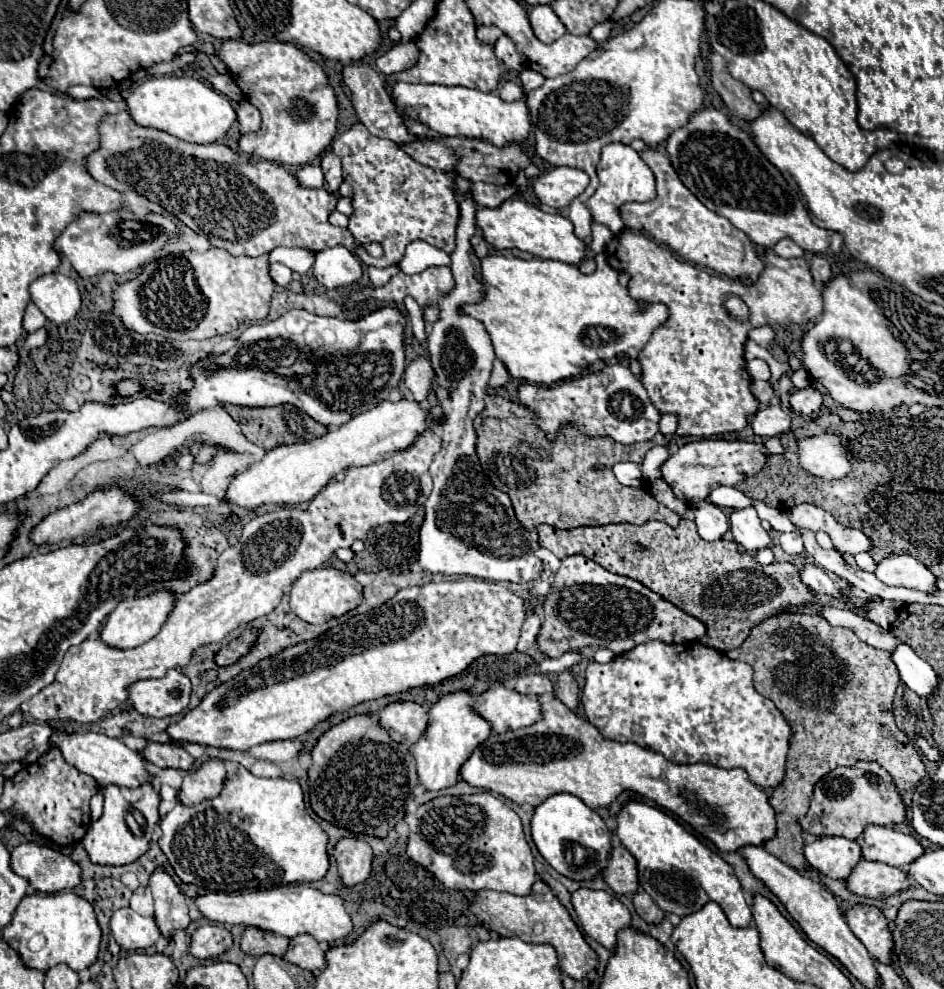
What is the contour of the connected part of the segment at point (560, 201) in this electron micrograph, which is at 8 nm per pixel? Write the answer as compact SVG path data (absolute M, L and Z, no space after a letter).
M556 168L540 174L534 182L534 192L542 204L554 208L568 208L568 204L580 196L588 186L588 176L576 168Z

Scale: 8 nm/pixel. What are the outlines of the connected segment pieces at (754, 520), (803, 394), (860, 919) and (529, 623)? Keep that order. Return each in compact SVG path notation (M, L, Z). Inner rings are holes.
M754 506L734 508L730 512L730 530L732 530L734 540L750 554L754 554L760 548L774 546L770 542L768 532L760 526L760 518Z
M804 388L804 390L794 390L790 394L790 406L796 414L810 416L814 412L822 410L822 392L816 388Z
M868 904L854 906L846 912L846 922L872 958L882 964L896 964L892 930L888 928L888 920L878 908Z
M530 614L522 626L520 638L516 646L518 652L527 652L527 650L536 642L540 630L540 620L536 614Z

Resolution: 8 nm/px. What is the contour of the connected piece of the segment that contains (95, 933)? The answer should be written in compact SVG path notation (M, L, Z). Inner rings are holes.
M74 892L58 894L30 894L24 896L14 910L12 922L4 926L2 938L20 954L28 968L48 970L60 962L68 964L76 972L92 966L98 958L102 930L98 926L94 908L88 900Z

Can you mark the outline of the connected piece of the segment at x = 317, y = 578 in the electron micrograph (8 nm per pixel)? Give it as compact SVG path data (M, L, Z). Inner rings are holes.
M316 568L306 570L292 584L290 592L290 608L296 616L310 624L324 624L330 618L340 618L346 612L354 610L362 602L362 586L354 580L352 574L336 568Z

